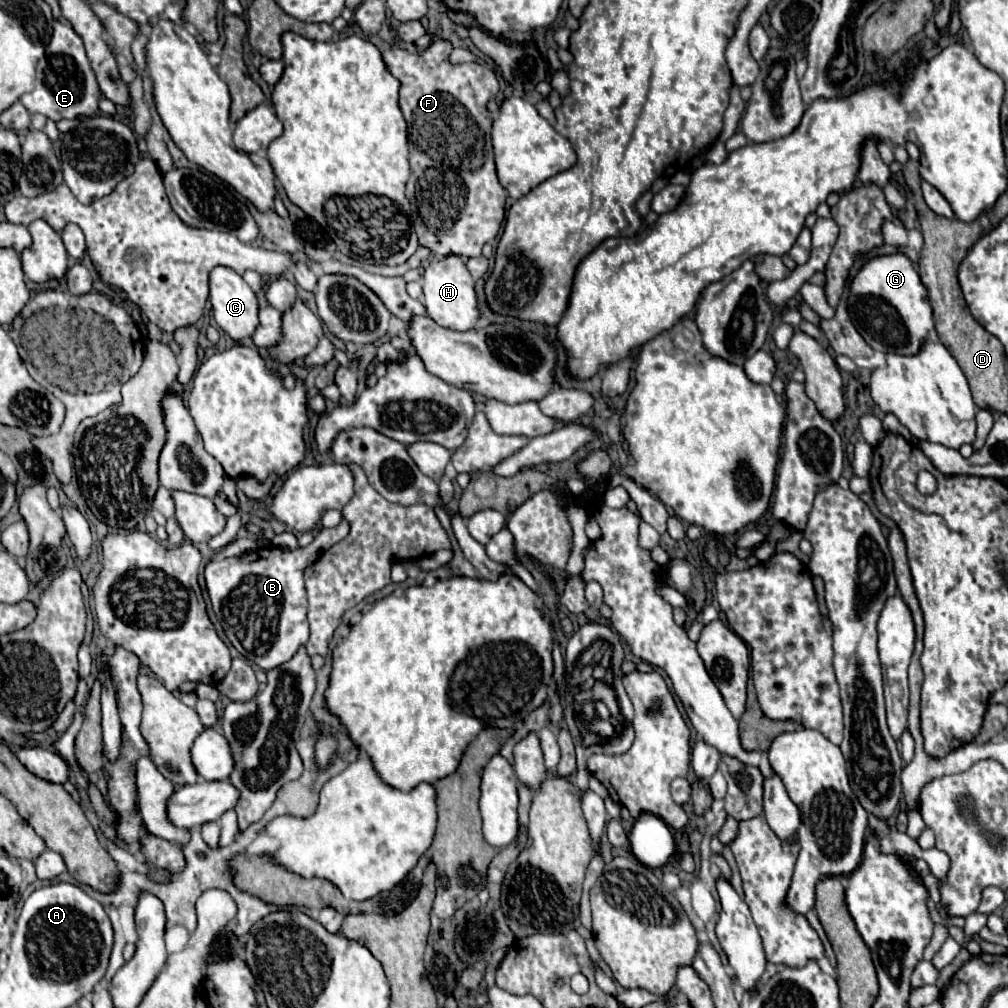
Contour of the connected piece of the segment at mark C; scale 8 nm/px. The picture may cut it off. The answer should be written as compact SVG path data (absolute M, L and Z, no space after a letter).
M214 267L208 277L208 289L210 289L210 303L216 323L234 339L248 339L252 331L256 329L256 311L258 311L258 299L256 293L248 287L248 283L230 267Z

